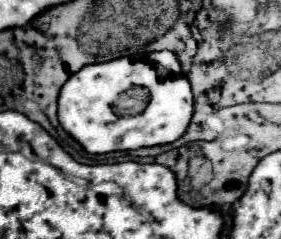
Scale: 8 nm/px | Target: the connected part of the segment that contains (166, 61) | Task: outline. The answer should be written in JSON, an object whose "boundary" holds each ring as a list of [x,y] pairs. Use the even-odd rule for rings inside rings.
{"boundary":[[[162,50],[162,52],[152,52],[144,56],[124,56],[116,58],[110,62],[102,64],[90,64],[78,70],[68,78],[68,82],[60,90],[58,98],[58,120],[62,128],[74,136],[82,148],[90,154],[106,154],[106,152],[116,152],[116,150],[136,150],[136,148],[146,148],[146,146],[160,146],[160,144],[170,144],[178,140],[180,136],[186,134],[194,114],[194,96],[188,78],[182,72],[182,66],[176,58],[174,52]],[[132,86],[144,86],[150,90],[150,104],[142,114],[136,116],[118,116],[114,112],[114,100],[120,96],[122,90],[128,90]]]}

